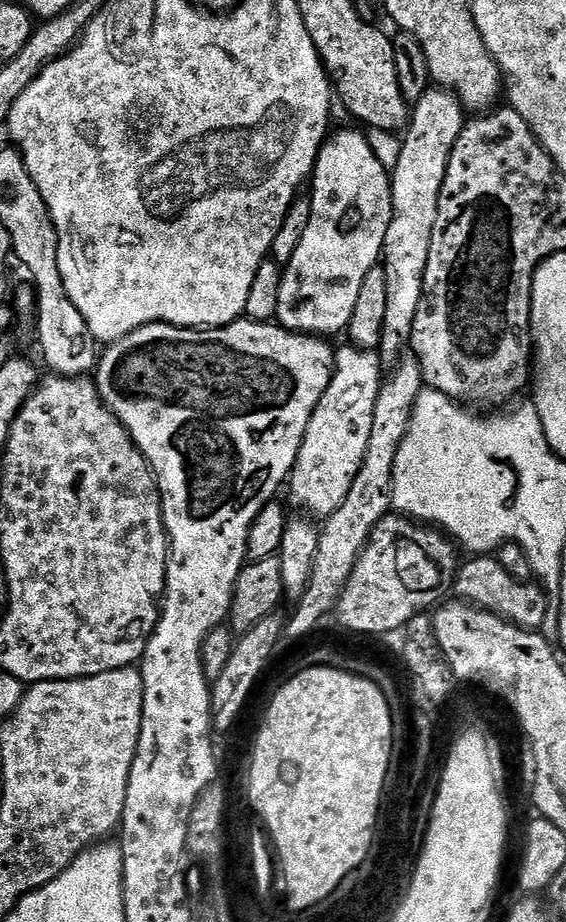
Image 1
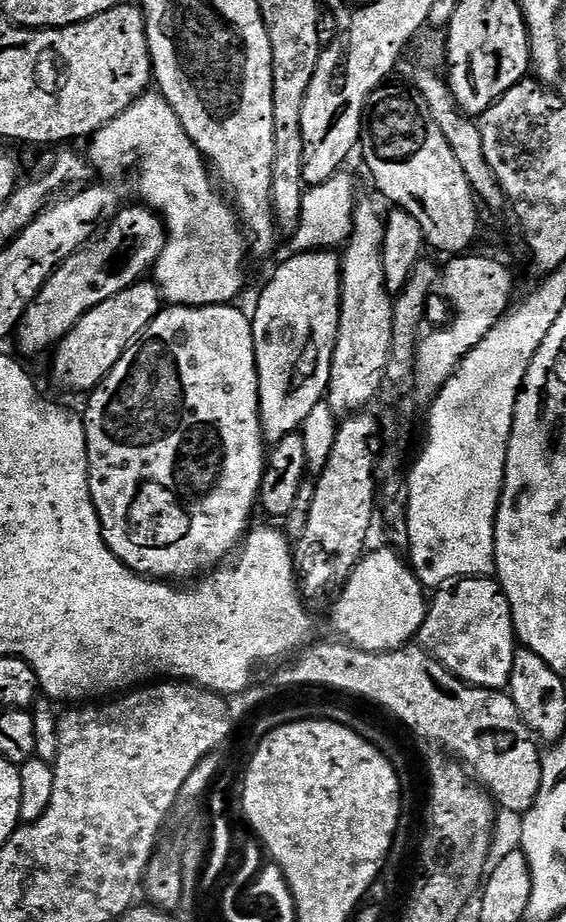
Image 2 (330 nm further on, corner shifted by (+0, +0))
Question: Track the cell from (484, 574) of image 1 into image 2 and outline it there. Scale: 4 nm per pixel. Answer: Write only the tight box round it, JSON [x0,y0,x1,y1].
[418,578,518,689]

